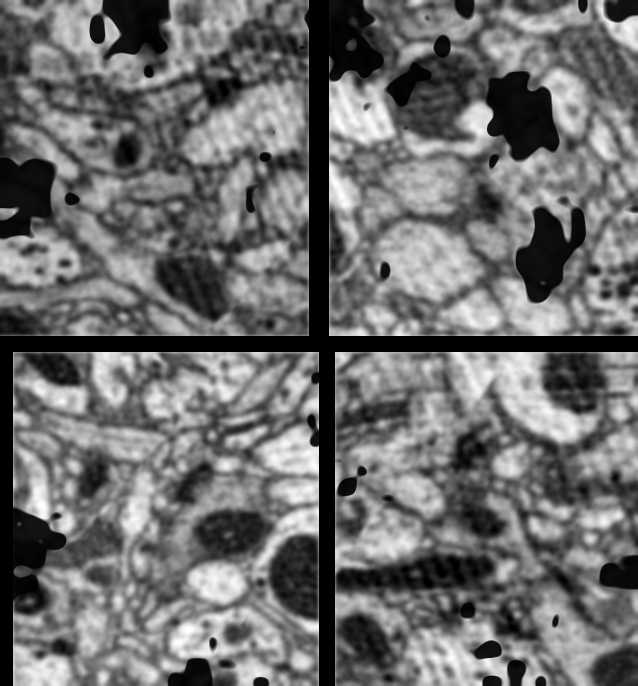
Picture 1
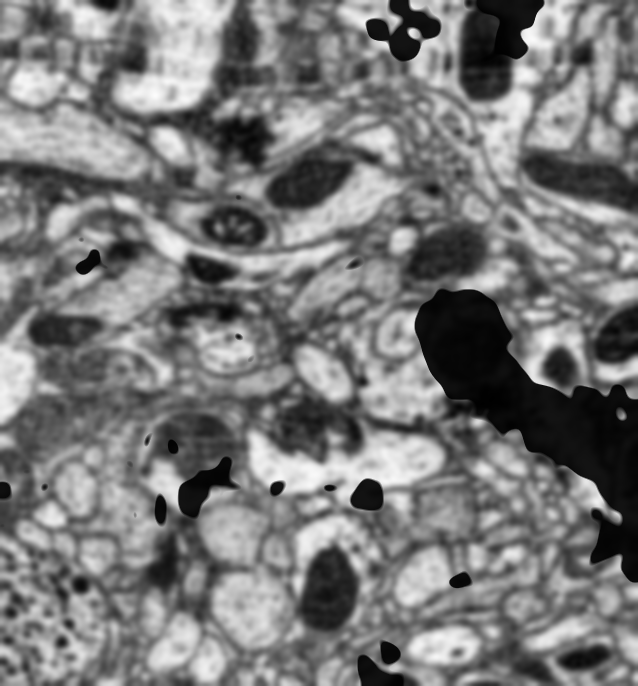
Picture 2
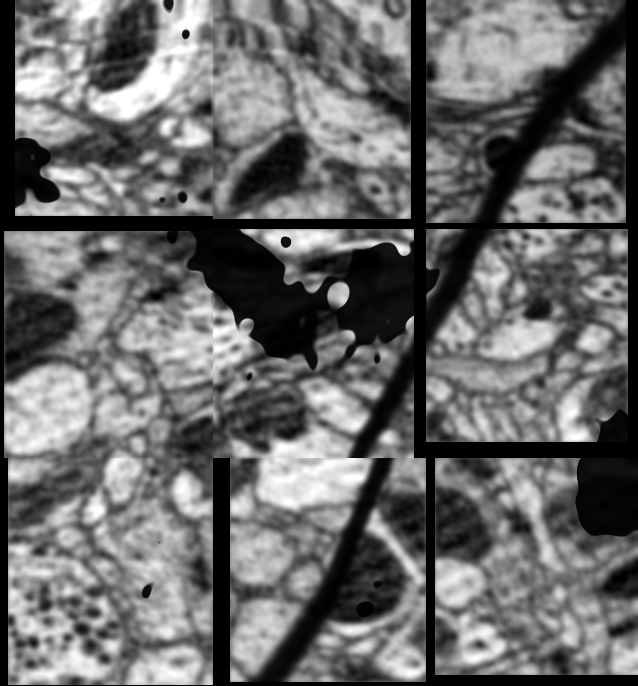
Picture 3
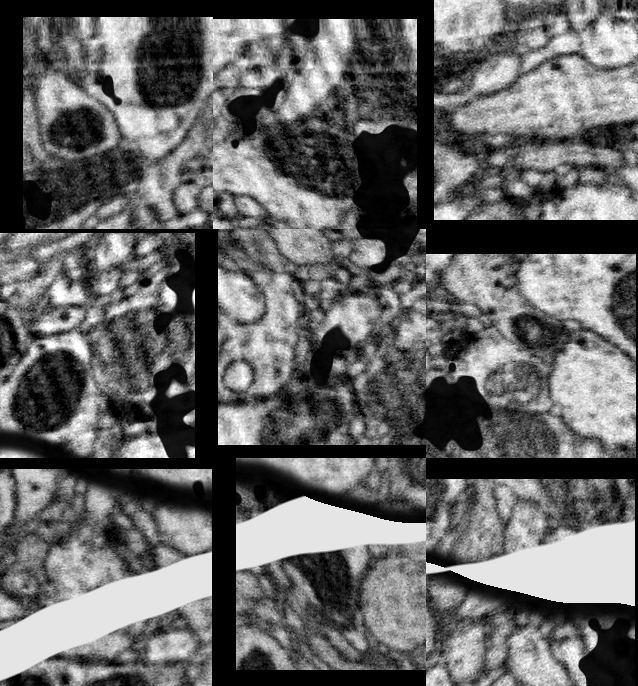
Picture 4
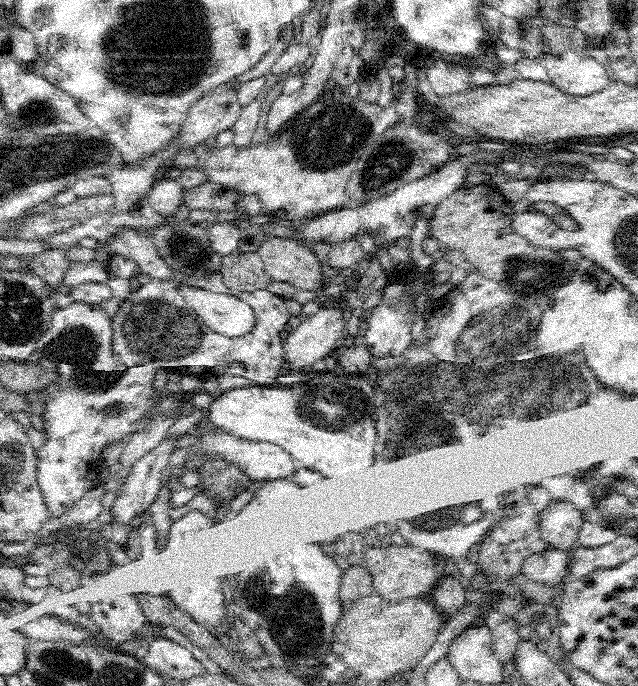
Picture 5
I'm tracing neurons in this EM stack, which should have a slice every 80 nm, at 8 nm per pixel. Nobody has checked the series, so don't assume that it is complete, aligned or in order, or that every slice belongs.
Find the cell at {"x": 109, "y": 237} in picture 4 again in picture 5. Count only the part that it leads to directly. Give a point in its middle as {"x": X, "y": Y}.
{"x": 135, "y": 245}

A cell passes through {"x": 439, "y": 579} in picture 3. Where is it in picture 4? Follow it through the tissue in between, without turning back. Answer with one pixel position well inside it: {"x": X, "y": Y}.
{"x": 186, "y": 525}

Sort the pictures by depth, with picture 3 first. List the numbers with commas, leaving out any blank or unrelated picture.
3, 1, 2, 5, 4

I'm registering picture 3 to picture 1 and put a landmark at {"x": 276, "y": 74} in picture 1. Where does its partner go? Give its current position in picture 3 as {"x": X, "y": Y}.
{"x": 332, "y": 83}

